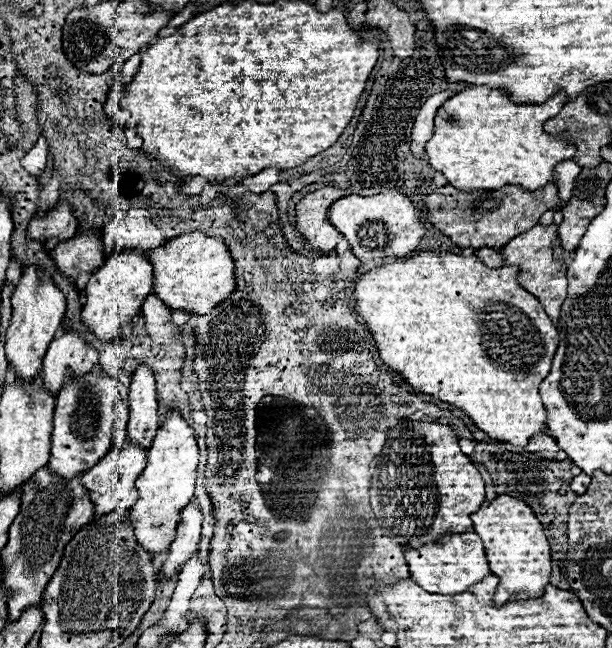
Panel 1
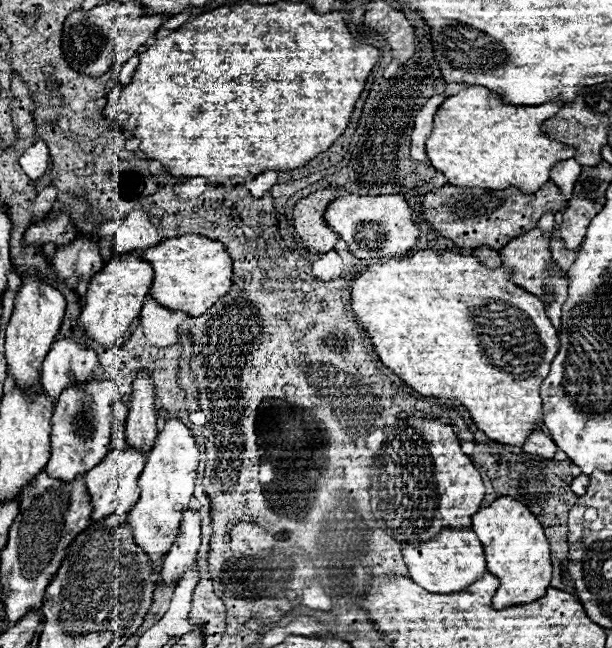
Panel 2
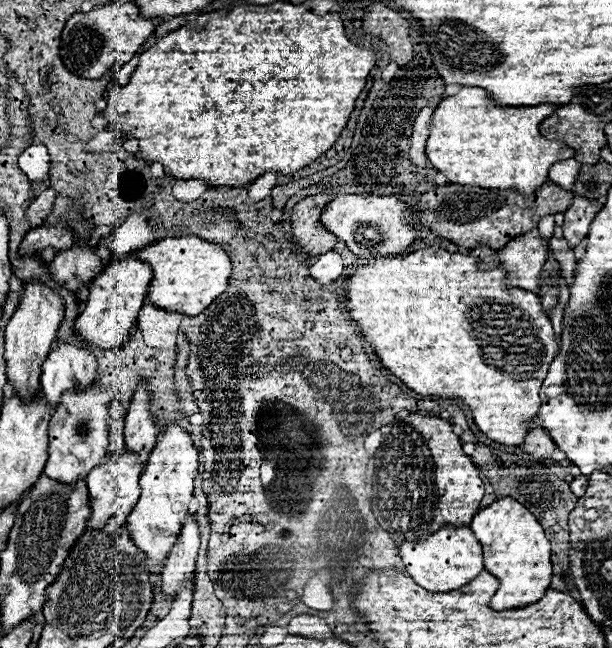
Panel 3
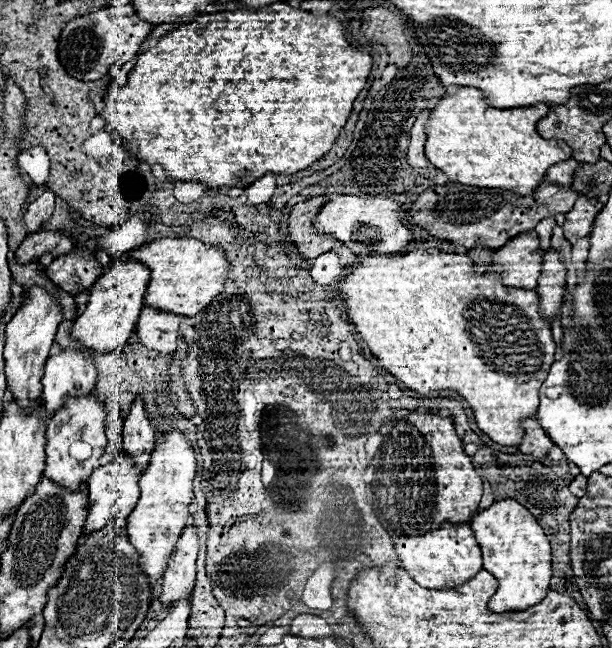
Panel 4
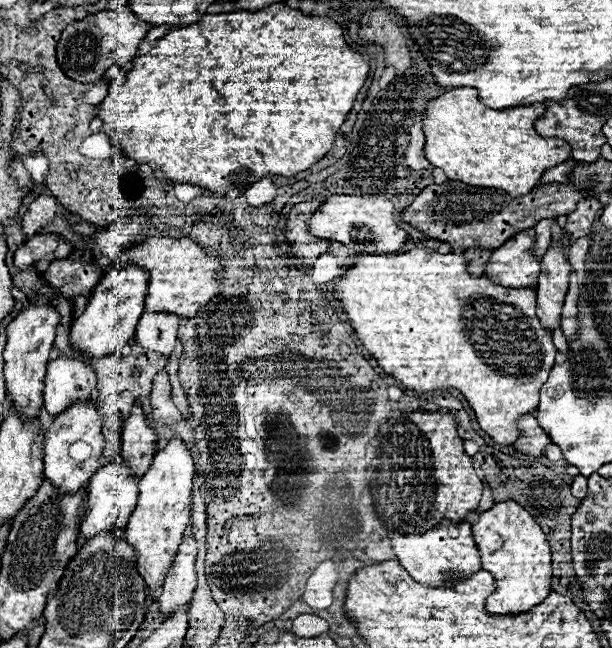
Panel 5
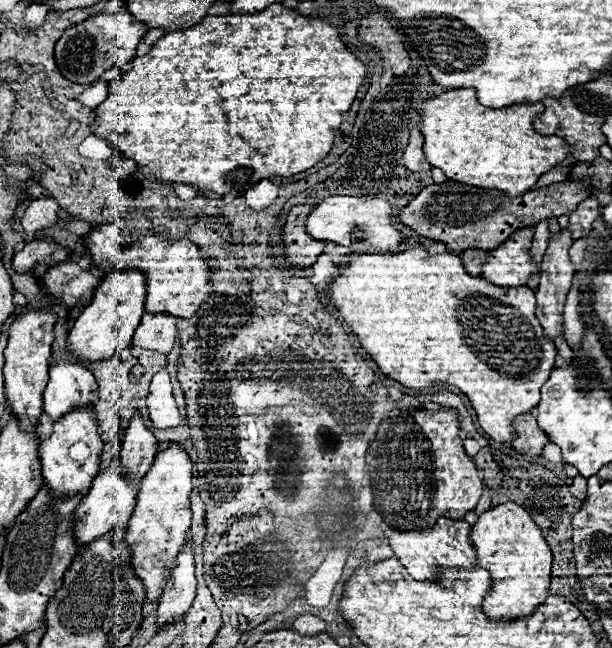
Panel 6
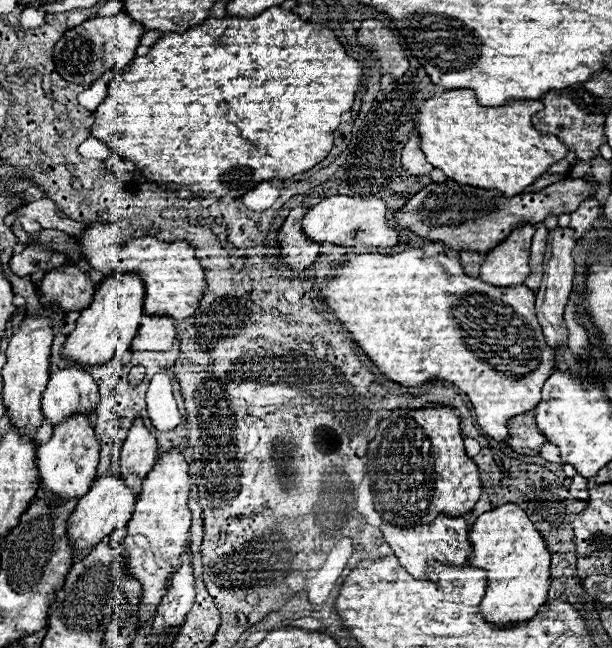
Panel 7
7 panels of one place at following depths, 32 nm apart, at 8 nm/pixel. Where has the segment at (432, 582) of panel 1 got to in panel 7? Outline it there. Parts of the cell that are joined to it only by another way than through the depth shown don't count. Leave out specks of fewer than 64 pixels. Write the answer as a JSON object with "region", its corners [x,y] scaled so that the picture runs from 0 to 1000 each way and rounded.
{"region":[[[719,793],[712,796],[712,802],[706,802],[706,809],[680,809],[673,815],[654,815],[624,802],[621,821],[627,824],[634,843],[644,849],[644,858],[654,864],[654,870],[680,892],[693,892],[696,873],[709,864],[739,873],[765,873],[768,840],[765,840],[765,809],[758,799],[735,799]]]}

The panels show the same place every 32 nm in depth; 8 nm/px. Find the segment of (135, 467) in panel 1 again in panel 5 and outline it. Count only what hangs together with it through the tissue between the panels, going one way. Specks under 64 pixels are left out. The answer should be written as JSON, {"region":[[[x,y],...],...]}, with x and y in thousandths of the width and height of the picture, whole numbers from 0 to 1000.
{"region":[[[190,707],[190,713],[180,719],[163,722],[150,738],[147,738],[147,753],[144,753],[144,765],[141,775],[131,781],[131,796],[134,806],[127,812],[127,833],[144,836],[147,830],[173,821],[176,815],[183,815],[193,802],[209,802],[209,796],[216,793],[216,784],[222,781],[222,765],[225,765],[225,750],[222,750],[222,738],[216,735],[212,722],[206,719],[206,713],[199,707]]]}

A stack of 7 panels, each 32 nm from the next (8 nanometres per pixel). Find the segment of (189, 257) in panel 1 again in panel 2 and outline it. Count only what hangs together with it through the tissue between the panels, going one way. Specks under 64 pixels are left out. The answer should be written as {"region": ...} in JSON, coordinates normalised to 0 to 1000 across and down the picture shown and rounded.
{"region":[[[304,361],[294,367],[271,367],[261,377],[232,386],[232,401],[252,414],[252,432],[245,441],[245,460],[261,472],[301,481],[307,488],[327,488],[356,460],[363,460],[379,438],[379,401],[359,373],[340,370],[327,361]]]}

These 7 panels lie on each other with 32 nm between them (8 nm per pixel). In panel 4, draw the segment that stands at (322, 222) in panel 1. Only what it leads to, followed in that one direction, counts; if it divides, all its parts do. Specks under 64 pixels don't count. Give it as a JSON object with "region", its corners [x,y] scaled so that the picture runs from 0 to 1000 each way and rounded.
{"region":[[[516,302],[500,312],[487,312],[477,321],[471,340],[471,369],[487,383],[498,403],[510,401],[529,389],[539,389],[546,370],[539,364],[523,364],[510,358],[510,340],[516,327],[523,327],[523,315],[529,315],[536,302]]]}

